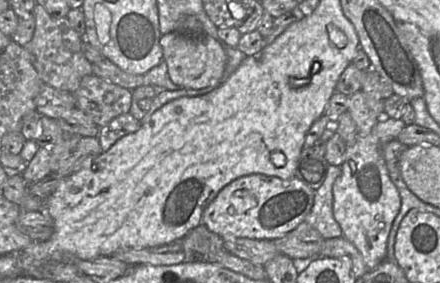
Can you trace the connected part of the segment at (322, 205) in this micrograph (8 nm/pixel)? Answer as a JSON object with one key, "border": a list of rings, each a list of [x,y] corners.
{"border":[[[330,166],[324,183],[316,190],[314,204],[305,222],[325,240],[342,237],[342,229],[333,214],[333,185],[341,174],[340,166]]]}

